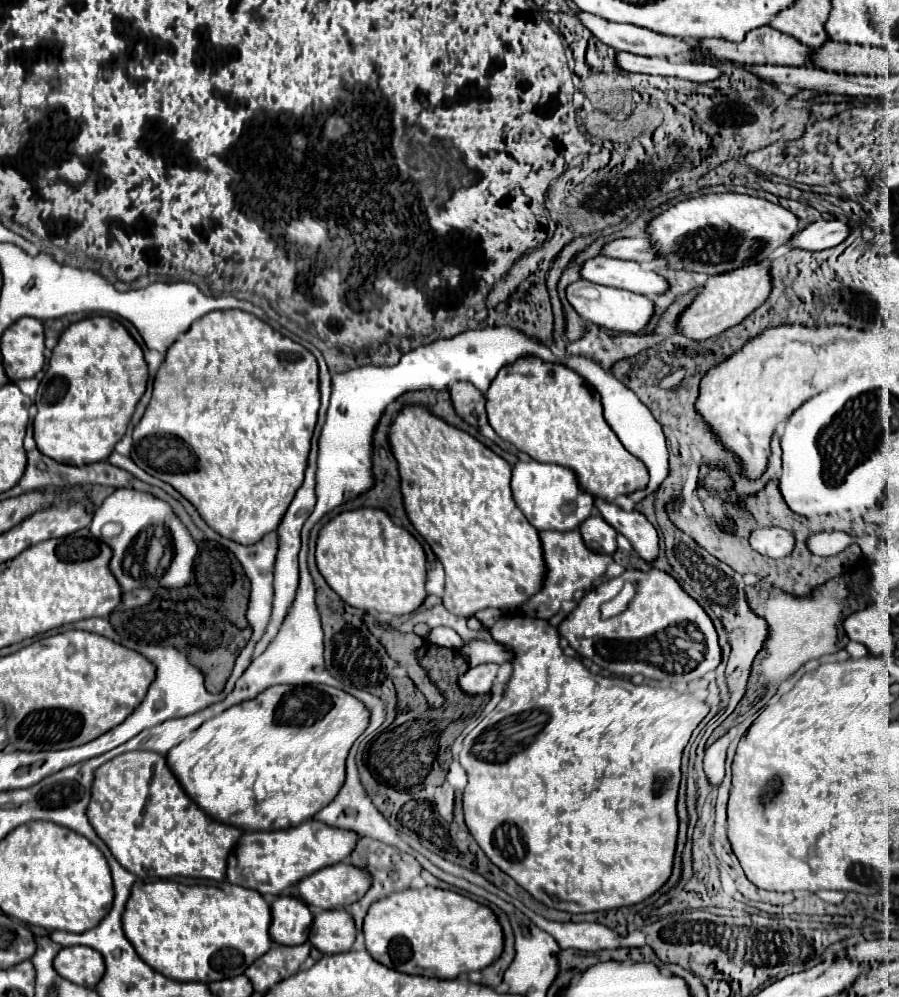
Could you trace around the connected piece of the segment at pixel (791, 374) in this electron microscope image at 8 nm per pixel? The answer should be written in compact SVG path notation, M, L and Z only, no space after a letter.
M780 323L768 327L756 337L748 339L744 347L736 349L730 357L726 357L724 361L716 363L712 369L706 371L698 387L694 409L708 425L716 441L740 461L742 475L750 481L756 481L766 471L768 457L770 457L770 437L774 433L774 427L780 421L788 419L792 411L796 411L812 395L844 379L846 369L854 367L854 363L850 361L854 361L856 343L860 341L878 341L878 331L874 331L874 327L872 329L856 329L848 325L808 327L802 323Z

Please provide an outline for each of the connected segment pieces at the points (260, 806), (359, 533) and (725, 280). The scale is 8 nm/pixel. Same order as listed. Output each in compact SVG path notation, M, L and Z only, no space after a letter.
M320 683L276 685L204 721L192 737L176 745L166 757L188 797L208 815L216 815L218 821L244 831L276 831L312 819L324 805L334 801L346 781L348 751L368 723L370 711L366 705L342 689Z
M362 507L330 519L318 535L316 563L332 591L348 605L392 615L414 613L426 593L426 553L412 533L390 521L382 509Z
M748 265L744 269L734 269L732 273L722 273L722 275L710 277L708 283L704 285L704 291L682 313L680 329L686 337L690 337L694 341L704 341L708 337L714 337L716 333L722 333L724 329L740 323L750 311L754 311L758 305L762 305L766 301L768 293L770 293L768 267Z

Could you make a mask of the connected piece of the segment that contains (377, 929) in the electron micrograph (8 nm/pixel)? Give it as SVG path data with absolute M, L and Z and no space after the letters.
M436 887L406 889L400 893L392 893L392 897L384 897L384 901L376 901L376 905L368 909L362 931L366 939L366 949L378 963L400 973L424 975L434 979L456 979L462 973L484 969L494 963L504 951L504 933L498 917L490 907L456 891Z

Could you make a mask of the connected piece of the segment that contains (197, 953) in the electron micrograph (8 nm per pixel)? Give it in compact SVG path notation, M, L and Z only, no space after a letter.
M136 881L122 915L122 927L128 941L134 945L142 961L148 961L152 969L170 967L170 971L158 971L164 977L176 981L222 981L228 977L242 975L256 957L264 955L270 945L270 905L254 889L232 885L228 881L198 881L198 883L176 883L176 881Z

